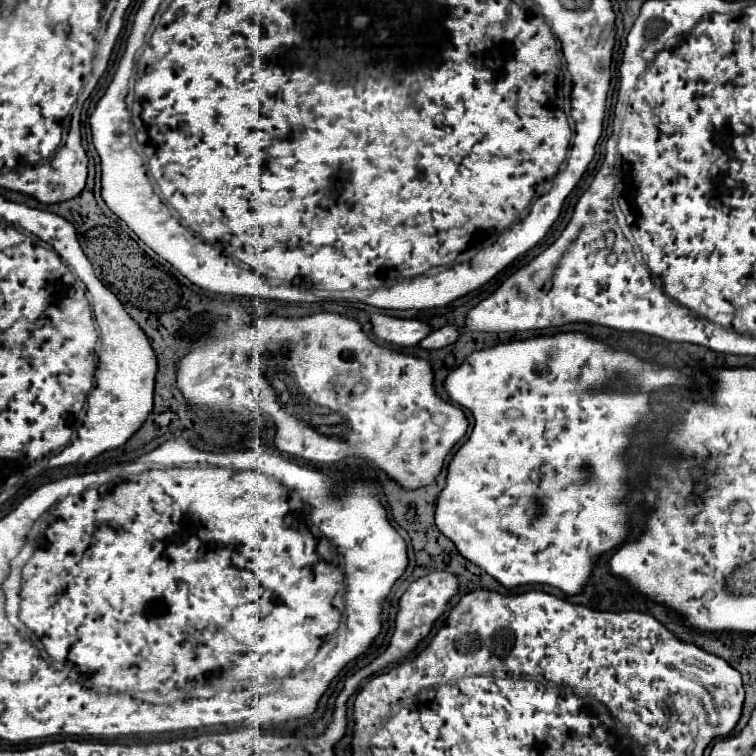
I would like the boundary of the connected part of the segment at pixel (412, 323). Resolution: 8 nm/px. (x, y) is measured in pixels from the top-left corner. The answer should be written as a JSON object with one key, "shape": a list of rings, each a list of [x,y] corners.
{"shape":[[[372,314],[370,320],[374,326],[374,334],[378,338],[392,342],[396,346],[402,346],[402,348],[416,346],[432,332],[430,324],[416,318],[406,320],[406,318],[396,318],[388,314]]]}

